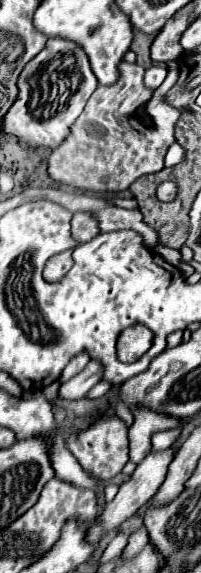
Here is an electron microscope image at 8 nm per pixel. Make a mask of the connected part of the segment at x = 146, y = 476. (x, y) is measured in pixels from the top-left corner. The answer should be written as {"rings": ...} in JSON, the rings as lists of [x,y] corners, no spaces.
{"rings":[[[170,447],[170,449],[164,449],[164,451],[150,451],[150,453],[136,465],[136,471],[134,471],[134,473],[130,475],[130,479],[120,487],[120,491],[118,491],[118,495],[114,497],[114,501],[106,505],[106,509],[104,509],[104,513],[100,515],[98,523],[96,523],[94,527],[90,527],[90,531],[88,531],[88,535],[86,535],[86,539],[90,539],[90,543],[98,543],[104,533],[114,531],[116,527],[120,527],[126,519],[130,519],[142,505],[146,505],[146,503],[158,493],[160,485],[162,485],[164,479],[166,479],[168,465],[170,465],[170,461],[174,459],[174,453],[176,453],[176,451],[174,451],[172,447]]]}

